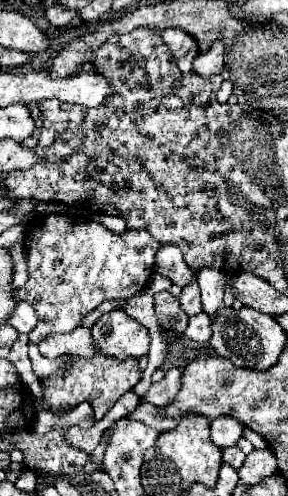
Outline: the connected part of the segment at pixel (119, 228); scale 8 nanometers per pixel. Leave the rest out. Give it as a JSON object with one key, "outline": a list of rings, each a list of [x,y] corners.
{"outline":[[[101,215],[101,217],[99,217],[99,223],[103,223],[107,229],[111,229],[111,231],[113,231],[113,233],[117,233],[117,235],[121,235],[121,233],[129,231],[129,229],[125,227],[125,221],[119,221],[117,217],[107,217],[107,215]]]}

